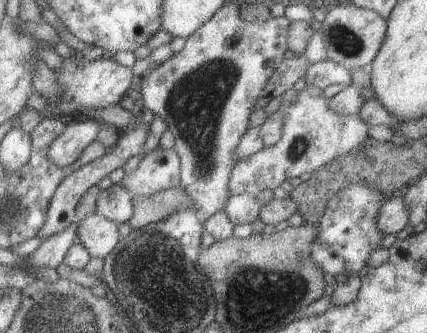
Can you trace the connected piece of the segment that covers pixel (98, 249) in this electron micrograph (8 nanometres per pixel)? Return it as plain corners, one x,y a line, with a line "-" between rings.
98,212
79,222
79,240
92,257
106,259
121,239
118,223
106,219

